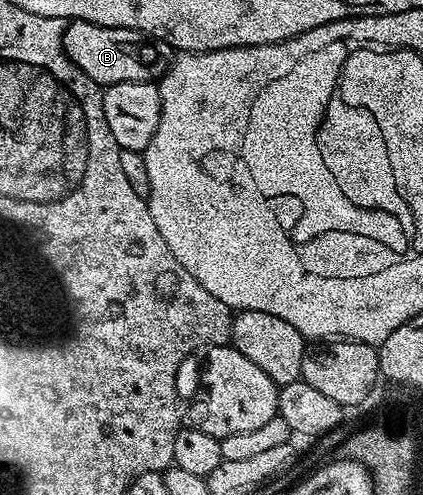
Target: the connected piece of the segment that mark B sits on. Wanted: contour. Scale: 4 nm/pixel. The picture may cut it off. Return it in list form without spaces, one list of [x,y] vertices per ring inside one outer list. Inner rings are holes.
[[[70,20],[66,24],[63,51],[69,56],[71,63],[75,63],[79,71],[83,71],[83,75],[102,87],[132,81],[156,82],[165,76],[171,60],[171,46],[166,41],[154,40],[150,43],[137,29],[96,25],[90,21]]]

